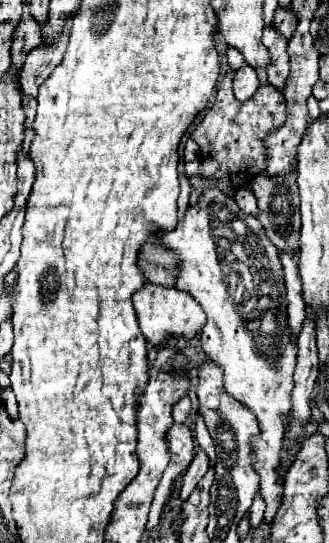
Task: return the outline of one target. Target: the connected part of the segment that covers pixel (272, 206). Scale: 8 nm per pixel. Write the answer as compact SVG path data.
M297 167L287 175L287 179L275 179L275 177L263 177L257 175L253 179L253 195L257 197L259 215L267 237L271 243L283 253L285 249L299 249L299 231L301 231L301 213L299 213L299 189L297 189Z

